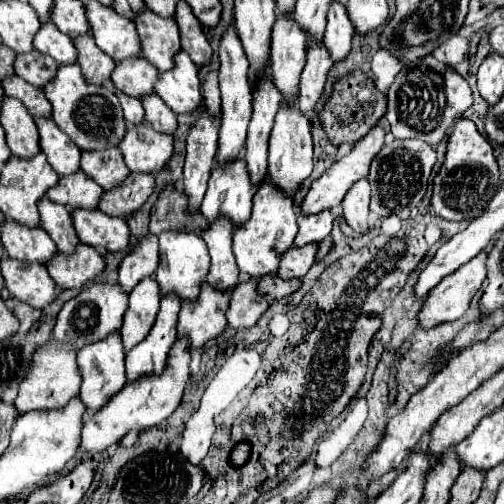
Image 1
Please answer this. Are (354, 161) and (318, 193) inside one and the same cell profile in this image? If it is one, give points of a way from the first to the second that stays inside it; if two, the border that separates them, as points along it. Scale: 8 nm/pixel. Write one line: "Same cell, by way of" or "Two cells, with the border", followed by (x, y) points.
Same cell, by way of (334, 179)

